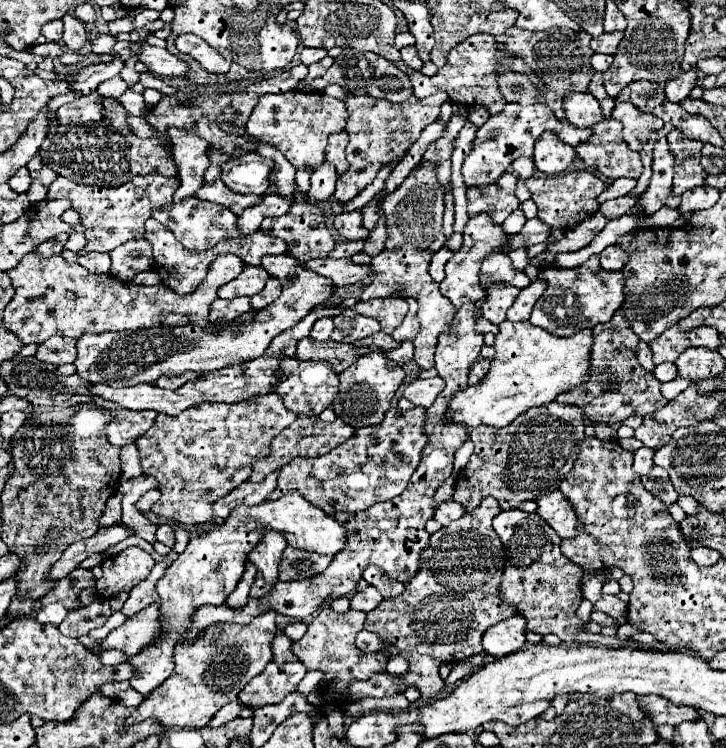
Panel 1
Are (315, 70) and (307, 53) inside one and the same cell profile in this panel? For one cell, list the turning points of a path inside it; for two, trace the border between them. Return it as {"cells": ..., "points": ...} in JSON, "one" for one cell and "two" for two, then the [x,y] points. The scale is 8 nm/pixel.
{"cells":"two","points":[[308,66],[321,62],[321,59],[324,59],[328,55]]}

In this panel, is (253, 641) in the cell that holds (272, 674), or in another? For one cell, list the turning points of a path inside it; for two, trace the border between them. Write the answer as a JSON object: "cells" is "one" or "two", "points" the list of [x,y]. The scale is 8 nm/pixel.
{"cells":"two","points":[[239,696],[245,685],[248,685],[249,681],[252,681],[253,677],[261,673],[269,664],[269,661],[271,661],[271,643],[276,635]]}

